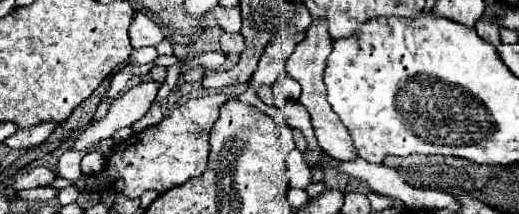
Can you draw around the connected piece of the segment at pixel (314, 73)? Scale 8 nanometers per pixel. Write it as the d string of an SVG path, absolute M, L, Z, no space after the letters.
M315 20L311 24L311 28L305 32L305 40L295 48L293 56L287 62L287 70L289 74L301 84L301 98L299 104L303 104L307 108L307 112L311 114L311 122L315 128L315 136L319 140L319 146L323 150L327 150L329 156L335 156L337 160L353 160L357 154L353 150L351 144L351 136L347 134L347 128L343 126L343 122L339 120L339 116L333 112L331 104L327 102L327 90L323 84L323 70L327 66L327 58L331 54L331 36L327 32L327 26L323 20Z

